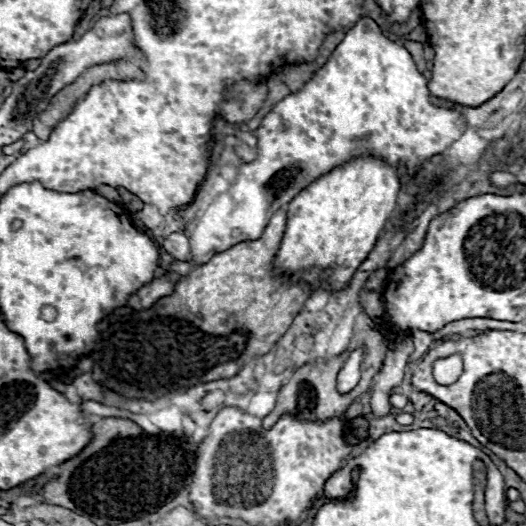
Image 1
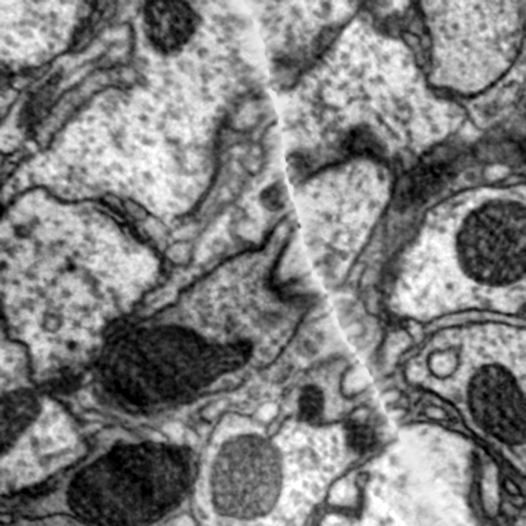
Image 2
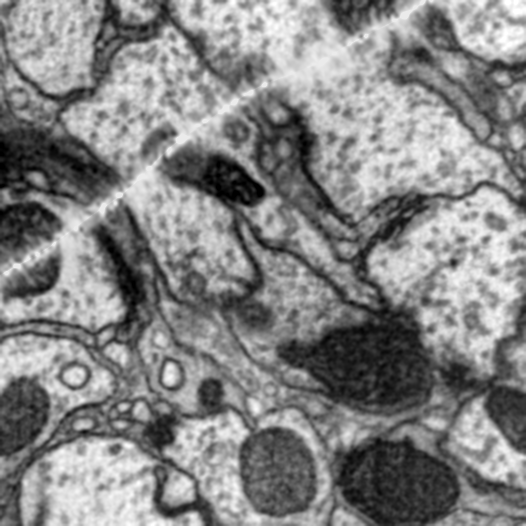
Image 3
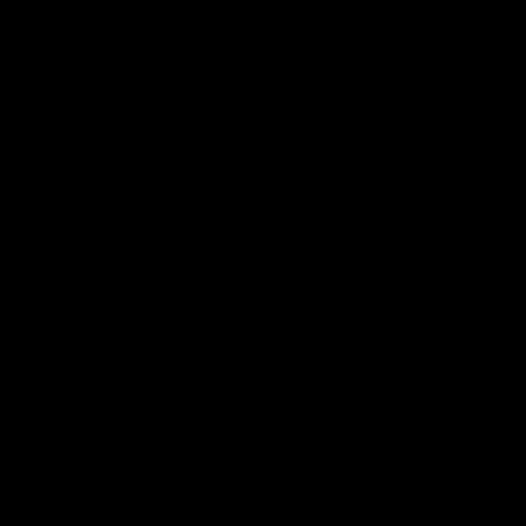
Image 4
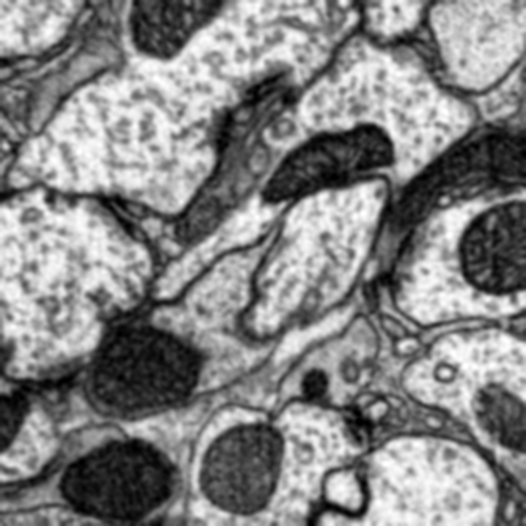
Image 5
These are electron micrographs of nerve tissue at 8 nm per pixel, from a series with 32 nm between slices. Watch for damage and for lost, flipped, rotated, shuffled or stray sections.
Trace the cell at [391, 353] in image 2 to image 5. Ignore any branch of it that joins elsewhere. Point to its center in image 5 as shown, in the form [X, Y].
[408, 346]

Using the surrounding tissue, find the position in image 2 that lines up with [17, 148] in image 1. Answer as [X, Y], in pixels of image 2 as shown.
[20, 156]

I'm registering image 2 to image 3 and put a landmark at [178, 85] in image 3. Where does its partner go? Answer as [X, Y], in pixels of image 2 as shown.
[349, 80]

